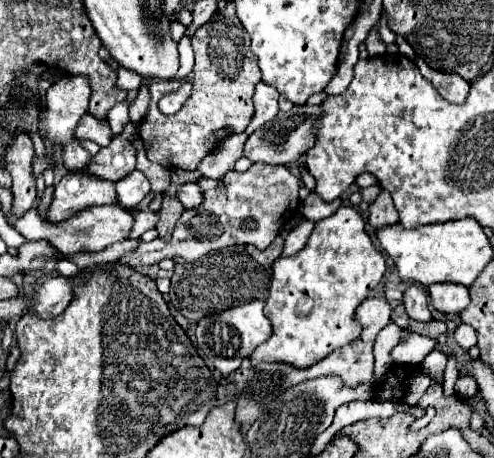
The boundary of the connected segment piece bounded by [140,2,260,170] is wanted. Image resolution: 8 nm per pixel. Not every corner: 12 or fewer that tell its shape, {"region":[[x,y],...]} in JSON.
{"region":[[234,4],[192,38],[194,92],[174,116],[148,86],[140,138],[150,162],[196,170],[218,130],[240,134],[260,82]]}

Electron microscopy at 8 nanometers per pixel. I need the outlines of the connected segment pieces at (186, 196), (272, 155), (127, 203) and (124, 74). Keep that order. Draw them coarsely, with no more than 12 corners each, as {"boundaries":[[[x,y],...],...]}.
{"boundaries":[[[184,184],[178,200],[184,208],[198,208],[204,200],[198,184]],[[294,104],[244,146],[252,162],[296,162],[316,140],[322,106]],[[140,172],[116,182],[118,202],[134,212],[150,192],[150,182]],[[118,68],[118,86],[138,90],[142,76]]]}

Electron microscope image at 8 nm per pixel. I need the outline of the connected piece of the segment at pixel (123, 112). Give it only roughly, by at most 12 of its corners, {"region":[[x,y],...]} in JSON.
{"region":[[120,102],[110,110],[108,120],[112,138],[130,122],[128,108],[132,102]]}

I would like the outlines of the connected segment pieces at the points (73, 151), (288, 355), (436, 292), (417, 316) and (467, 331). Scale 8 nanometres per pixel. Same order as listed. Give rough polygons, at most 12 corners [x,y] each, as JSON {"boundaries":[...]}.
{"boundaries":[[[78,140],[62,146],[62,164],[82,172],[90,152]],[[352,206],[272,264],[250,366],[308,368],[358,338],[384,256]],[[428,286],[430,304],[458,314],[470,304],[468,288]],[[418,284],[404,292],[408,316],[418,322],[432,318],[426,292]],[[460,324],[454,340],[460,348],[470,350],[476,344],[476,330]]]}

